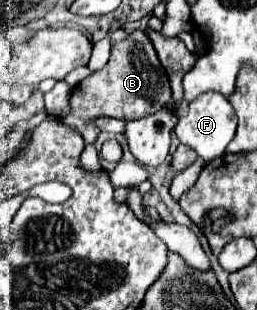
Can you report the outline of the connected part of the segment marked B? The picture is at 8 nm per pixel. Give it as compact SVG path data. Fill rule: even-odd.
M135 31L127 35L127 39L119 41L111 47L111 59L101 69L83 79L79 85L75 85L71 95L71 115L65 119L67 125L75 127L79 133L83 133L85 143L93 143L99 135L99 129L89 125L95 117L115 117L115 119L139 119L143 115L149 115L171 101L171 87L167 73L159 73L163 65L157 59L157 53L147 39L143 31Z

